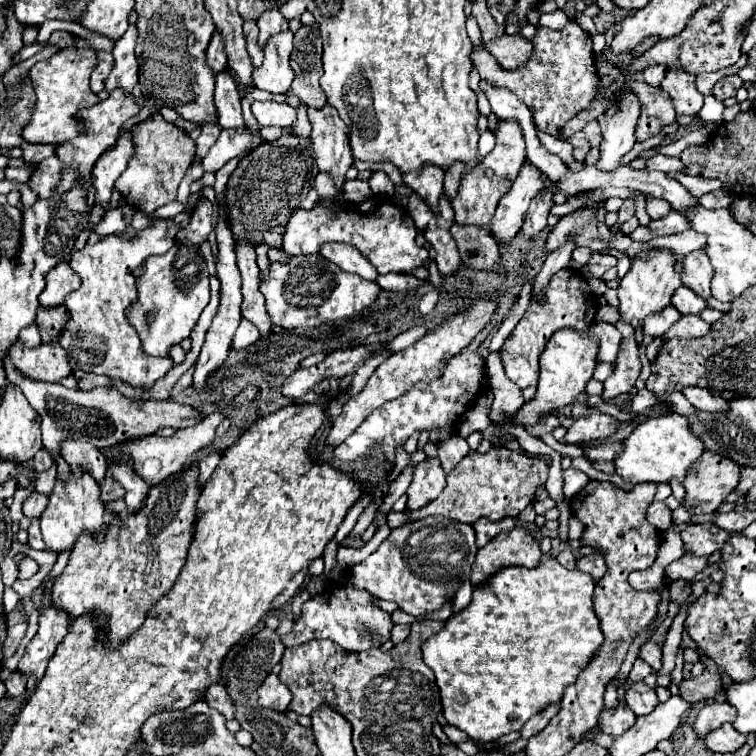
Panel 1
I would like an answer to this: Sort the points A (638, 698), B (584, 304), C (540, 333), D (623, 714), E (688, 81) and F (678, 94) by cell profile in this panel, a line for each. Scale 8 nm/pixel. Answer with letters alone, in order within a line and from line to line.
A
B C
D
E F

